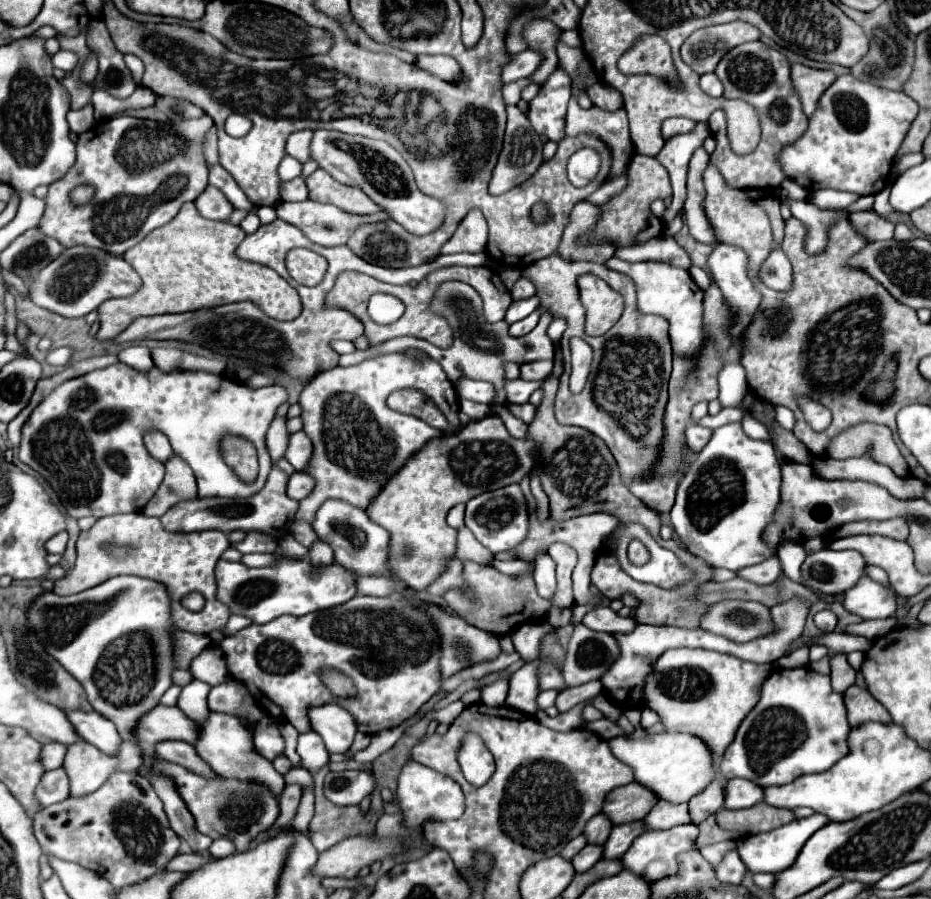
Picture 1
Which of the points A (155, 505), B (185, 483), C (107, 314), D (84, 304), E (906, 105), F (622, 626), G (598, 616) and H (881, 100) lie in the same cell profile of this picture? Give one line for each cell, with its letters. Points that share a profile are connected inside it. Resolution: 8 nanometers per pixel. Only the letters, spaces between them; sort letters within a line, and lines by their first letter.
A B
C
D
E H
F G

